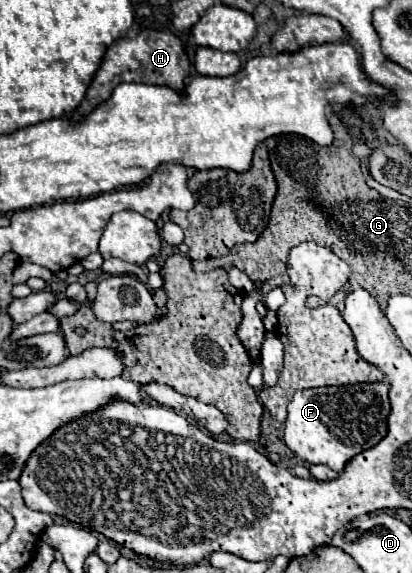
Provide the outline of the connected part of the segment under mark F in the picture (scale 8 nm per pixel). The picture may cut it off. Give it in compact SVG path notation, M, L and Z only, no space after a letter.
M357 383L343 387L317 387L297 391L287 405L287 447L311 465L323 463L333 471L341 473L345 463L353 455L373 447L385 437L389 415L387 391L389 383Z

